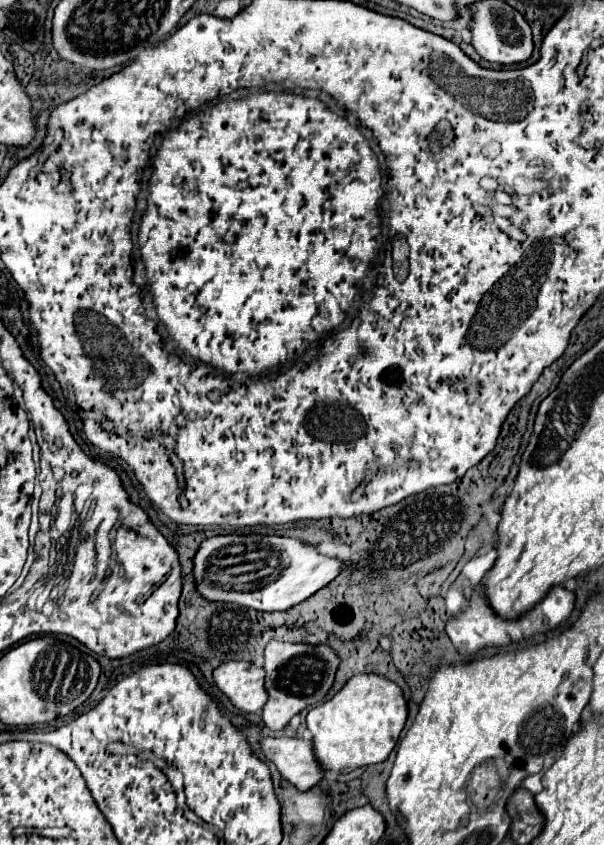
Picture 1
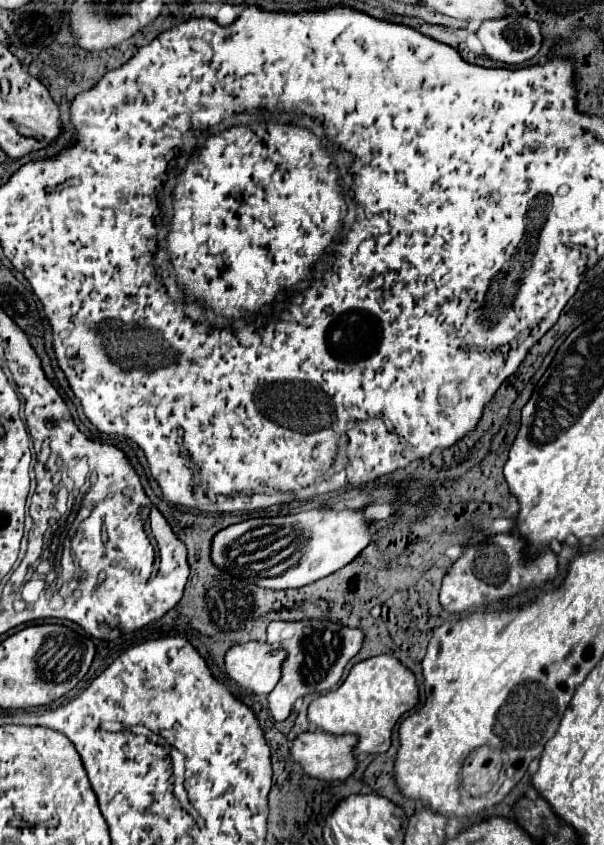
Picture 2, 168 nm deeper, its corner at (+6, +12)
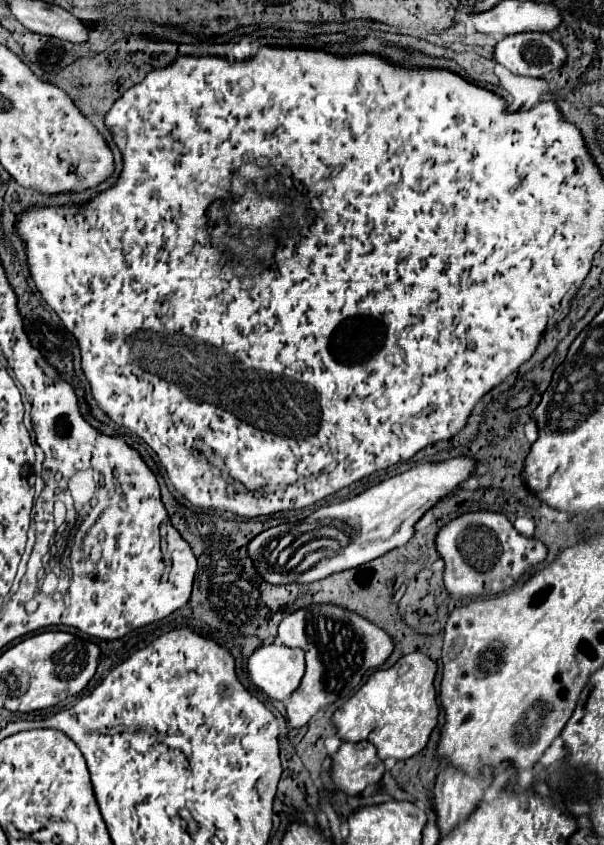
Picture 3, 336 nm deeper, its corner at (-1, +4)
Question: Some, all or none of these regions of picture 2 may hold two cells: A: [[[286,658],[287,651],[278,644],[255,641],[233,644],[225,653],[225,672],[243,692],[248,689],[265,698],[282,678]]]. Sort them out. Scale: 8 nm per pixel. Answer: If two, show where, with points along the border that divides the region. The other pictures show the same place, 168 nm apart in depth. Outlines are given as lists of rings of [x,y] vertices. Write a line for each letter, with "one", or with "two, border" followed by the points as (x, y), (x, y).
A: one

